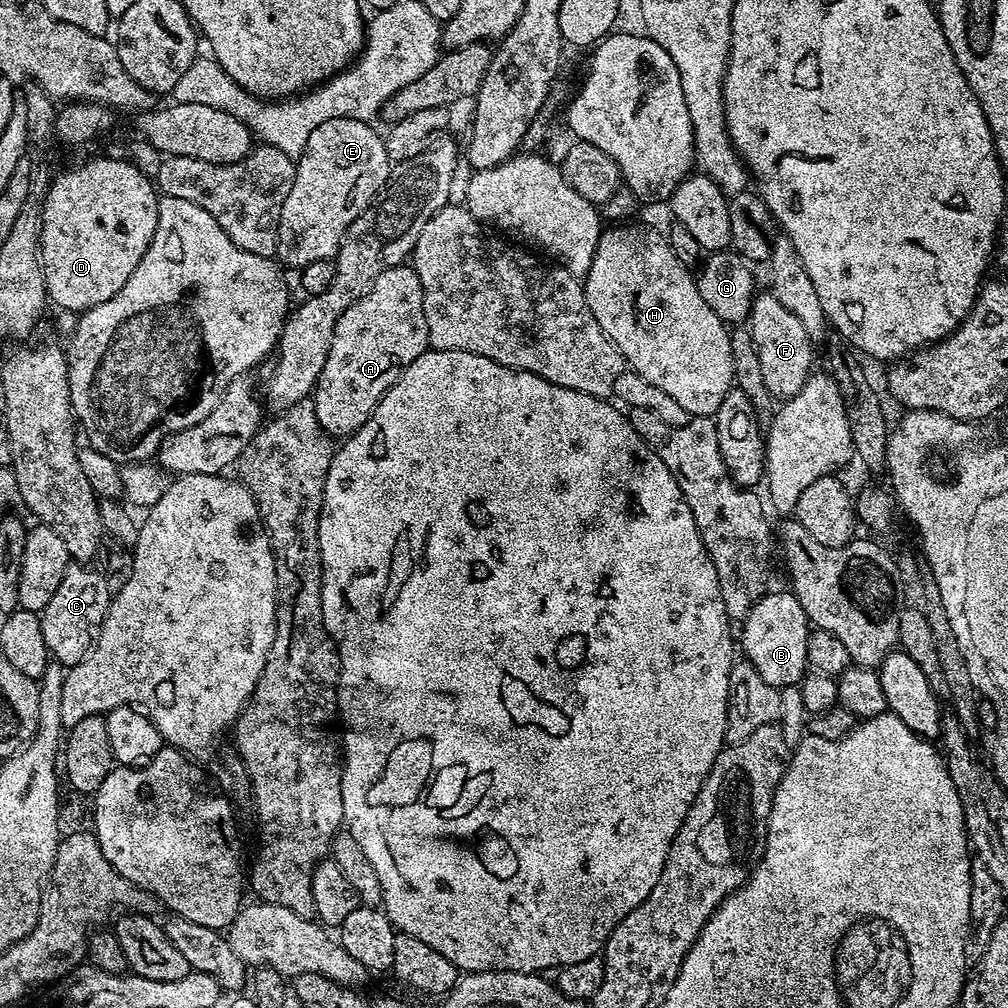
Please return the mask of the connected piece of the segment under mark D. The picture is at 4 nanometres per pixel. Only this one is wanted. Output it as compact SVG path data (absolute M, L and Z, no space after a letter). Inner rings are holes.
M100 156L97 160L88 160L85 164L80 164L77 168L62 173L61 176L53 175L48 186L48 193L44 199L44 209L40 211L42 226L38 237L40 267L44 270L44 290L47 299L51 303L53 300L57 309L83 314L88 309L114 298L114 294L118 294L118 290L122 290L122 286L126 286L126 278L130 278L130 274L134 274L134 266L138 266L138 262L142 262L142 254L146 254L146 250L154 238L154 230L158 226L159 205L158 189L155 183L125 158L115 160L112 156Z

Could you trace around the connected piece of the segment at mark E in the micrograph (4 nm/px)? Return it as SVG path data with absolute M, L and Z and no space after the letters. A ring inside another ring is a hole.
M335 118L324 122L311 134L304 152L296 160L294 186L290 186L286 202L282 202L276 243L276 256L281 265L289 264L293 270L299 270L310 266L310 262L332 260L354 218L358 218L375 201L380 189L388 181L390 161L384 136L376 133L372 126L366 120Z

